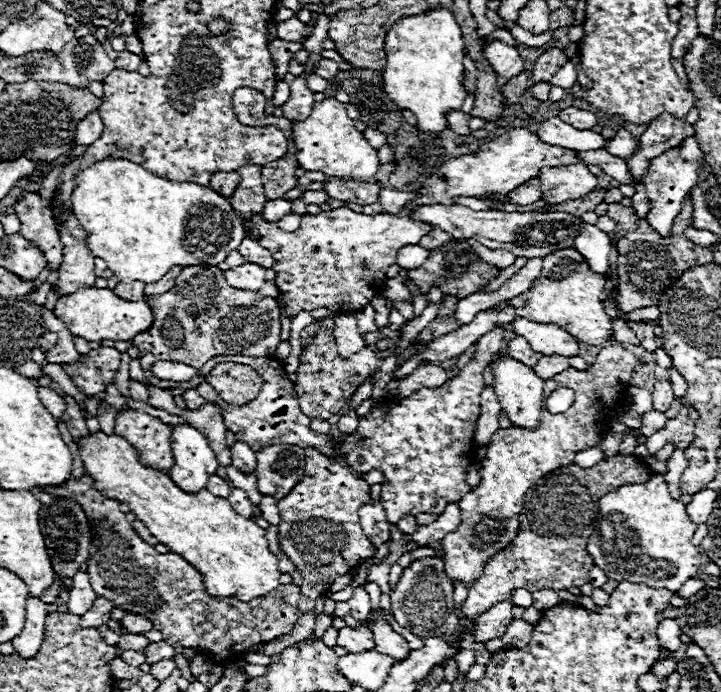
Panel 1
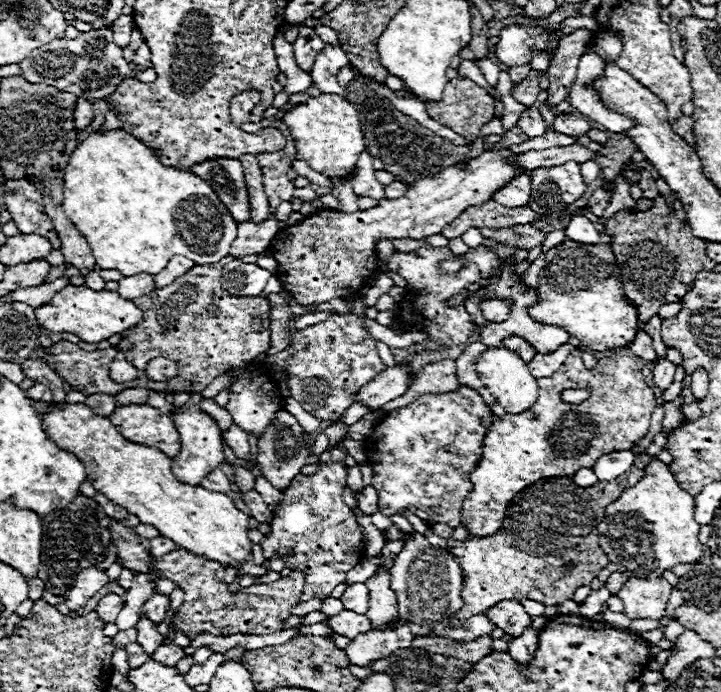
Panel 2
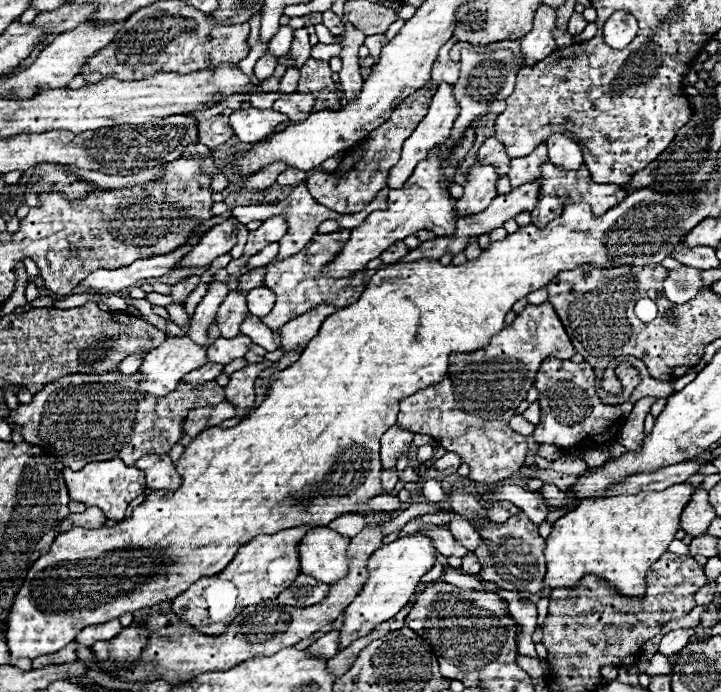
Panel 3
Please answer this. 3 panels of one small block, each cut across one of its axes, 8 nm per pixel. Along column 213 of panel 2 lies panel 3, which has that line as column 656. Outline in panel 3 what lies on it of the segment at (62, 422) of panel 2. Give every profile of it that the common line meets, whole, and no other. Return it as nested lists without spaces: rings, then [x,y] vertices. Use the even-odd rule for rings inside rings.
[[[674,484],[662,492],[640,492],[640,494],[620,494],[610,498],[598,500],[584,500],[574,510],[564,514],[554,522],[552,534],[546,540],[546,586],[550,588],[570,588],[576,586],[580,578],[586,574],[594,574],[598,578],[608,580],[612,586],[618,588],[620,594],[628,596],[644,596],[644,578],[646,570],[668,550],[674,534],[680,530],[680,514],[686,508],[694,494],[690,484]]]

